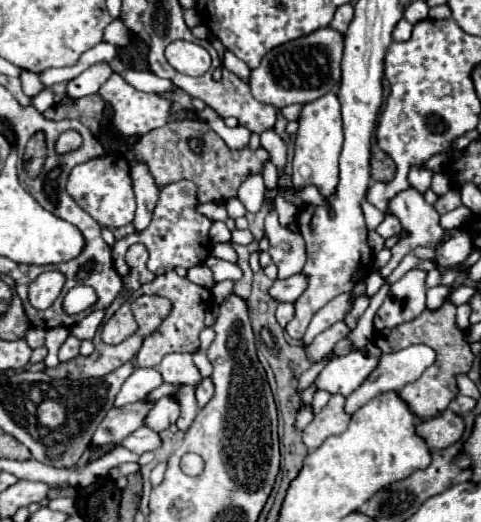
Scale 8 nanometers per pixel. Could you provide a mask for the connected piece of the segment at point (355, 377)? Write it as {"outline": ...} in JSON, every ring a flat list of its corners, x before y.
{"outline":[[367,345,369,355,361,355,359,351,353,351,345,357,337,357,331,359,323,371,317,375,315,389,317,391,327,391,331,395,339,393,343,397,351,395,365,379,367,373,371,373,371,369,375,369,375,357,381,355,379,349,375,349,375,345]]}

